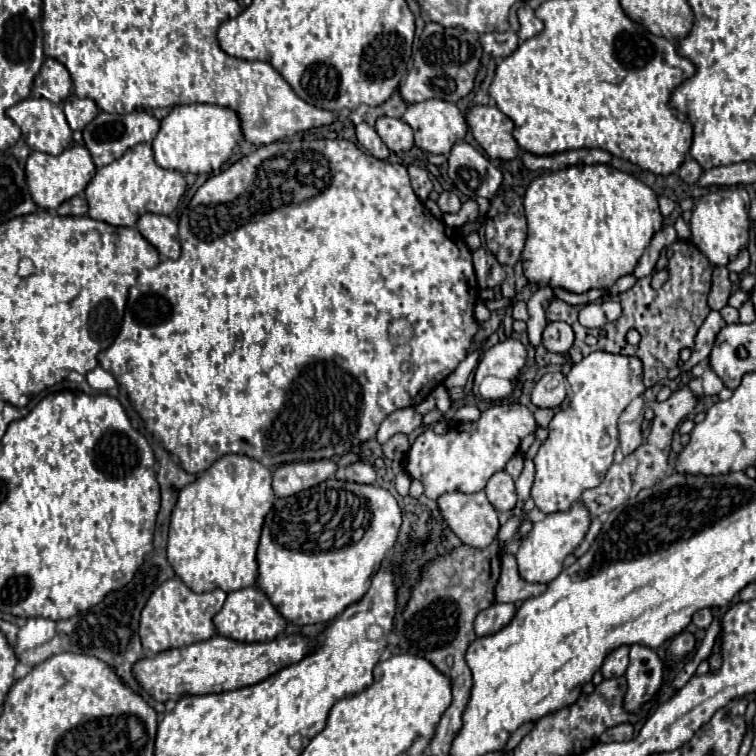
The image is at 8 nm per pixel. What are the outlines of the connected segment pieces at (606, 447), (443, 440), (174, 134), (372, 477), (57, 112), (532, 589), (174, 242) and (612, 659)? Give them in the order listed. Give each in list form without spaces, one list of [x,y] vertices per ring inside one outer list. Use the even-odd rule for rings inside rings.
[[[594,351],[580,363],[572,365],[566,375],[572,389],[570,405],[556,413],[558,427],[554,427],[554,431],[548,427],[548,439],[534,457],[536,479],[532,485],[532,499],[542,513],[568,511],[586,489],[594,489],[602,483],[602,475],[610,469],[618,447],[616,421],[620,413],[646,390],[642,373],[638,357],[624,357],[606,351]],[[578,415],[586,415],[586,421],[578,419]],[[562,429],[566,429],[566,435],[558,433]]]
[[[518,403],[492,405],[482,411],[478,421],[458,423],[444,435],[436,435],[432,429],[420,433],[408,451],[404,469],[410,479],[422,481],[424,495],[430,499],[438,499],[448,491],[476,493],[486,487],[490,475],[504,469],[518,451],[522,437],[534,431],[536,421],[528,407]]]
[[[180,105],[174,107],[168,117],[162,119],[160,131],[152,141],[156,163],[164,169],[180,173],[218,173],[220,167],[234,155],[234,149],[242,143],[242,127],[238,113],[230,107],[218,105]]]
[[[358,461],[358,463],[352,463],[348,467],[340,467],[336,471],[336,477],[342,479],[342,481],[354,481],[354,483],[372,483],[376,481],[376,469],[374,465],[370,463],[364,463],[364,461]]]
[[[28,97],[8,109],[8,117],[22,129],[22,139],[32,151],[60,155],[72,143],[72,129],[66,123],[64,111],[44,97]]]
[[[504,553],[502,555],[502,573],[496,585],[496,601],[498,603],[518,603],[526,601],[530,597],[540,595],[546,589],[546,585],[540,583],[526,583],[518,575],[516,557]]]
[[[146,213],[136,223],[138,231],[144,239],[148,239],[162,257],[178,259],[180,255],[180,241],[178,241],[178,225],[166,215]]]
[[[622,645],[622,647],[618,647],[616,651],[612,651],[608,657],[606,657],[606,661],[604,661],[604,665],[602,665],[602,675],[604,675],[604,679],[612,679],[612,677],[620,677],[620,675],[624,675],[626,673],[626,669],[628,669],[628,647],[626,645]]]

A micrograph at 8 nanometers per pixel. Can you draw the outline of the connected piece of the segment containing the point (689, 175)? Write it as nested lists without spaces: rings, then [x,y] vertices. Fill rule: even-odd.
[[[688,157],[688,159],[682,163],[682,167],[680,167],[680,177],[682,177],[686,183],[694,185],[694,183],[700,179],[700,175],[702,175],[702,167],[698,165],[696,159]]]

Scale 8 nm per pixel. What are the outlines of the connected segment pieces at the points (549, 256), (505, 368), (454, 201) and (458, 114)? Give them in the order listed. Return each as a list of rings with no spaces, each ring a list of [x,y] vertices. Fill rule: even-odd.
[[[574,165],[536,177],[526,189],[524,209],[528,219],[528,239],[522,251],[524,275],[532,283],[562,287],[572,293],[608,289],[616,279],[632,273],[664,221],[654,191],[610,165]]]
[[[506,339],[488,349],[476,367],[474,383],[478,385],[484,377],[494,375],[500,379],[514,379],[526,363],[526,347],[518,339]]]
[[[444,191],[438,197],[438,207],[442,213],[458,213],[460,211],[460,199],[458,199],[458,195]]]
[[[426,99],[408,105],[402,121],[414,129],[418,149],[440,155],[448,155],[450,147],[462,141],[468,133],[468,123],[462,111],[454,103],[442,99]]]

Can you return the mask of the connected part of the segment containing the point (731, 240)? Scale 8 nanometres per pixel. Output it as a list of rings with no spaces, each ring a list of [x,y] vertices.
[[[728,187],[704,195],[692,211],[690,241],[708,257],[712,265],[728,265],[728,261],[732,261],[738,255],[738,251],[748,245],[748,211],[750,197],[744,187]]]

